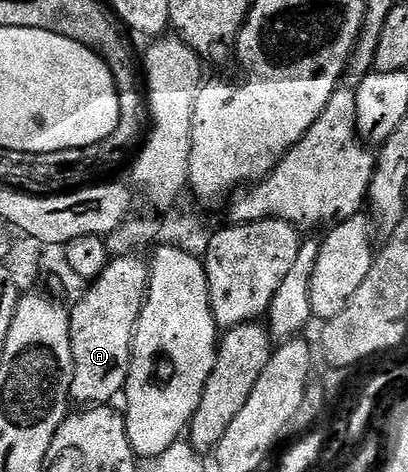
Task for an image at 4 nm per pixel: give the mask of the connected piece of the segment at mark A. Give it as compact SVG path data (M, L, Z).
M139 254L115 256L106 265L104 272L91 284L92 287L84 295L84 300L70 311L70 341L74 353L72 366L71 398L80 405L108 405L112 398L123 392L128 380L128 370L132 364L132 338L136 336L136 322L148 297L148 276L150 267L147 262L140 260Z

